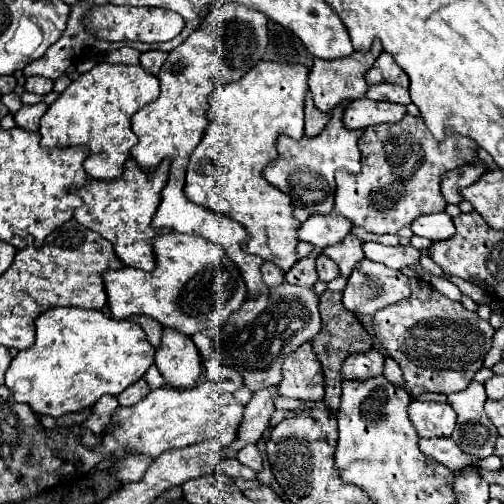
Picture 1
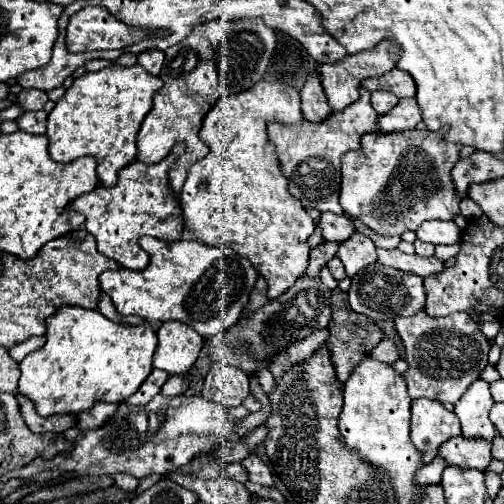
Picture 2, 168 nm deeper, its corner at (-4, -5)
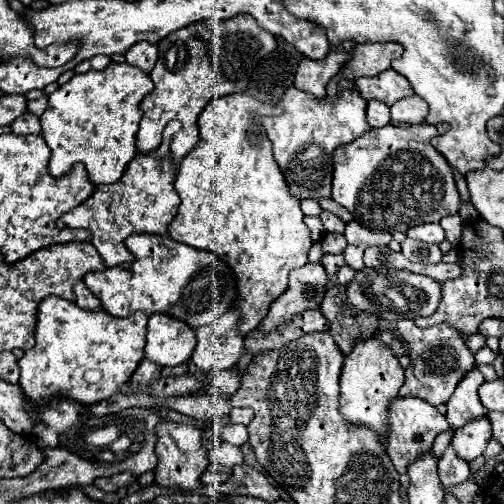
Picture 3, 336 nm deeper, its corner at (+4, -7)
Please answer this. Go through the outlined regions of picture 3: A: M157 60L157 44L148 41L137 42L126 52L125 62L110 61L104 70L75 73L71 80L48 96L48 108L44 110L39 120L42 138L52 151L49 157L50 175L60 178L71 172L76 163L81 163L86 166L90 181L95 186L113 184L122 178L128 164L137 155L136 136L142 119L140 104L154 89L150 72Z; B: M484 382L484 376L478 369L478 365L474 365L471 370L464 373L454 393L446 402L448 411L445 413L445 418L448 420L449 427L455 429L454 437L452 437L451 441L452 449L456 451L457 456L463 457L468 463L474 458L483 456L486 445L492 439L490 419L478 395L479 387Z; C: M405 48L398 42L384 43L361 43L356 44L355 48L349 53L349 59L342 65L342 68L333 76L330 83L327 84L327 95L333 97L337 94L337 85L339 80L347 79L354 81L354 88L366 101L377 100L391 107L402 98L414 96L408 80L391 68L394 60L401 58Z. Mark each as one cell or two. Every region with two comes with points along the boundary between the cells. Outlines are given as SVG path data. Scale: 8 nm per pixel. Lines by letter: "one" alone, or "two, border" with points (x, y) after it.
A: two, border (125, 62), (136, 65), (149, 75)
B: two, border (485, 411), (483, 414), (466, 421), (455, 429)
C: two, border (390, 67), (373, 76), (360, 76), (354, 81)

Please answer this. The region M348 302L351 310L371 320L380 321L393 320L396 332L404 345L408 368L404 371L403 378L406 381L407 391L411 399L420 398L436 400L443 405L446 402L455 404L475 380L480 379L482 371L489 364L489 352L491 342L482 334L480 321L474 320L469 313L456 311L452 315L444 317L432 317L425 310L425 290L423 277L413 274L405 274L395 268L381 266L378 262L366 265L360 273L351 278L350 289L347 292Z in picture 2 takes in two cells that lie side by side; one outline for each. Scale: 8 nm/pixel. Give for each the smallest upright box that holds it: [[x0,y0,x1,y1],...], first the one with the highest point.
[[347,262,425,320],[394,309,491,405]]

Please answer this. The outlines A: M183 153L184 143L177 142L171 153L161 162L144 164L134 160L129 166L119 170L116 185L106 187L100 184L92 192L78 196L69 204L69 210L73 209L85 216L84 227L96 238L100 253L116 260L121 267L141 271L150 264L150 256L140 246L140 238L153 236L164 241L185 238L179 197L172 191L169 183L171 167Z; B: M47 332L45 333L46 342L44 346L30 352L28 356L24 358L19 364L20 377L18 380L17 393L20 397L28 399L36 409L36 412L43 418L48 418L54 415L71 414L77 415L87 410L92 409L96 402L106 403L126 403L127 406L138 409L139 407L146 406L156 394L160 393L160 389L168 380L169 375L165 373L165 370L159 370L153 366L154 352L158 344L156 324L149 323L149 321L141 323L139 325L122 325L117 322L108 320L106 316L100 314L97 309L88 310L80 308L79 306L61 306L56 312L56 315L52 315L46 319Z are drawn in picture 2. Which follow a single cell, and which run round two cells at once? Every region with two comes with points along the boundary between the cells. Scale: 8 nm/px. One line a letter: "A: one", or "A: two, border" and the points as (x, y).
A: one
B: two, border (154, 368), (143, 380), (139, 388), (125, 401)

